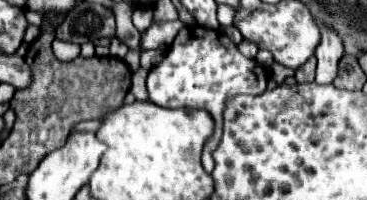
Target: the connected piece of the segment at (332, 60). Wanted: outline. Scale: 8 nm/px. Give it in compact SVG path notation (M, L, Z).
M315 19L315 25L321 31L321 41L319 47L315 49L317 55L317 83L331 83L337 75L337 63L341 59L343 51L343 41L339 39L339 33L331 27L327 27L325 23L319 23Z

